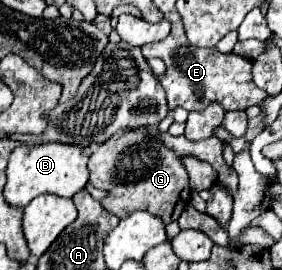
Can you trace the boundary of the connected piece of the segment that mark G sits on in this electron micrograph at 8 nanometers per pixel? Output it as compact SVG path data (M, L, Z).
M130 130L124 134L114 134L104 142L88 162L90 184L94 188L108 190L110 196L102 202L106 210L124 218L136 210L148 210L170 224L182 212L182 202L190 200L190 178L186 166L180 158L172 156L172 150L160 146L156 138L144 134L144 130Z

